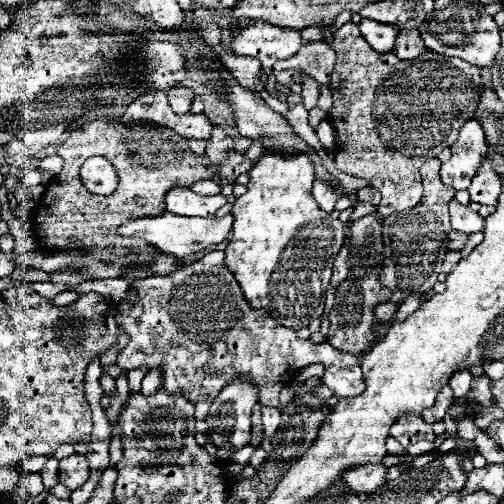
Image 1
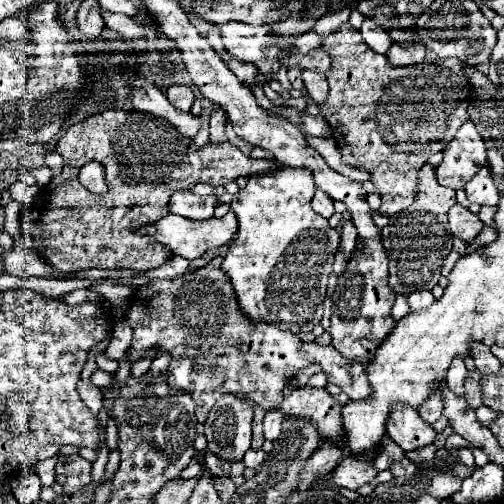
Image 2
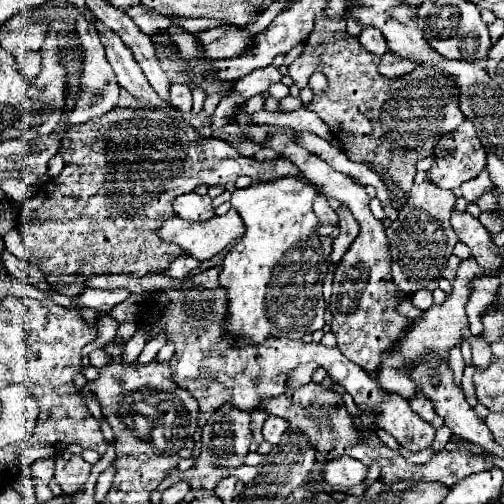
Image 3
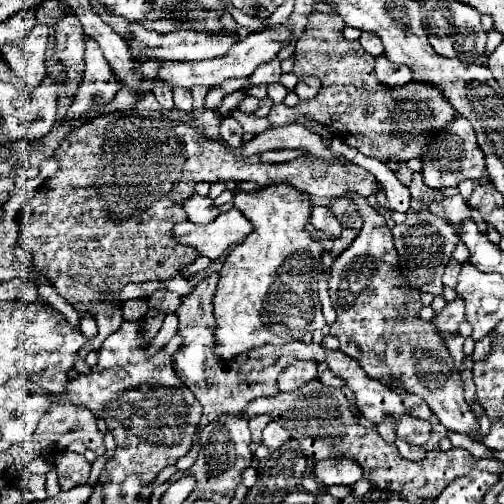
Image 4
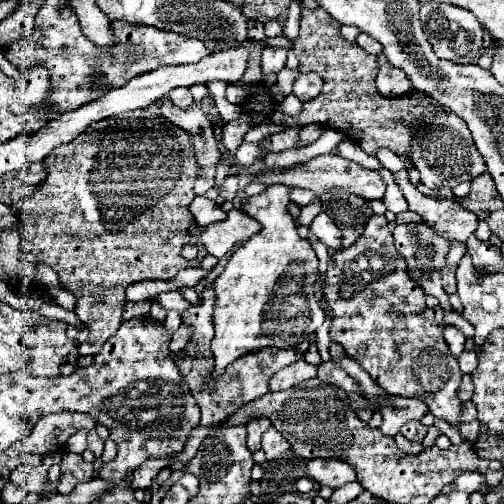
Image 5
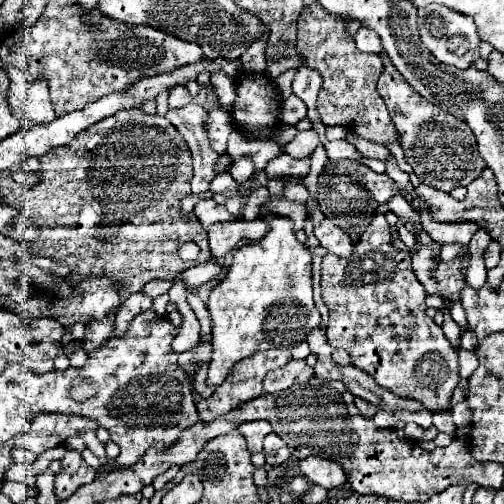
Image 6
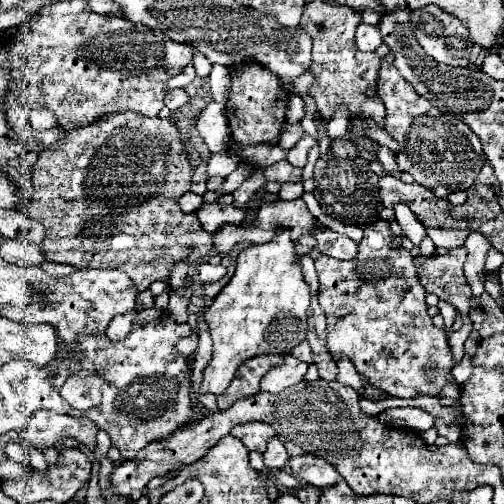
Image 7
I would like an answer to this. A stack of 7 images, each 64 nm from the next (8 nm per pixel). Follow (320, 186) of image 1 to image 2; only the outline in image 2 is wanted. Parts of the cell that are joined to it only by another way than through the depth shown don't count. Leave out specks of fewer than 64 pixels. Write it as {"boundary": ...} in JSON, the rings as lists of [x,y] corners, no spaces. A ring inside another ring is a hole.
{"boundary":[[[316,190],[314,200],[312,200],[312,208],[314,208],[316,214],[320,214],[326,220],[330,220],[330,216],[334,214],[334,202],[332,202],[332,198],[326,192],[322,192],[322,190]]]}

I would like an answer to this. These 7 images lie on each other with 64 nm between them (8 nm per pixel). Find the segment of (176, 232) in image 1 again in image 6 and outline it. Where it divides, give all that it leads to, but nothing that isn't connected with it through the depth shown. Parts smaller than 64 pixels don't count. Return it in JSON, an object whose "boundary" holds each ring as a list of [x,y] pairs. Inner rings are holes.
{"boundary":[[[258,218],[254,222],[236,220],[236,222],[226,222],[226,224],[214,224],[208,232],[210,252],[216,258],[226,256],[238,244],[262,240],[266,234],[268,234],[268,224],[264,222],[264,218]]]}

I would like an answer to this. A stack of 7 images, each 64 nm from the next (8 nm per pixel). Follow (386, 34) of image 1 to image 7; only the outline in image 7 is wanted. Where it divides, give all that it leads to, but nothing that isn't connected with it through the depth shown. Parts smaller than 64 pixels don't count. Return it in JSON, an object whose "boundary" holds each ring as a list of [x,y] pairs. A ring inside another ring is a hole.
{"boundary":[[[360,24],[356,30],[356,46],[362,52],[376,52],[376,48],[382,44],[382,36],[380,30],[370,26],[370,24]]]}

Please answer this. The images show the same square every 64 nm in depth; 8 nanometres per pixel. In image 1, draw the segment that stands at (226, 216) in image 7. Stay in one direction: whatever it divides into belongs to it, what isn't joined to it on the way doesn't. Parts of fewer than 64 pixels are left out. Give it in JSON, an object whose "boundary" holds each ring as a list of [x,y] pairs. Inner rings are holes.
{"boundary":[[[172,188],[166,194],[166,210],[178,216],[200,216],[208,218],[226,204],[226,196],[200,196],[190,188]]]}

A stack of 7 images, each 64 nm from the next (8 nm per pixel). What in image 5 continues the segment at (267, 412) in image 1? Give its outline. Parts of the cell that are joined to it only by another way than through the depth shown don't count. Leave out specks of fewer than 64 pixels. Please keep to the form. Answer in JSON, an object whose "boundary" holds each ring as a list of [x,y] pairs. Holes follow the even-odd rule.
{"boundary":[[[272,426],[264,436],[262,436],[262,450],[266,452],[266,460],[268,462],[274,462],[274,460],[280,460],[288,450],[290,450],[290,444],[284,440],[284,436]]]}

